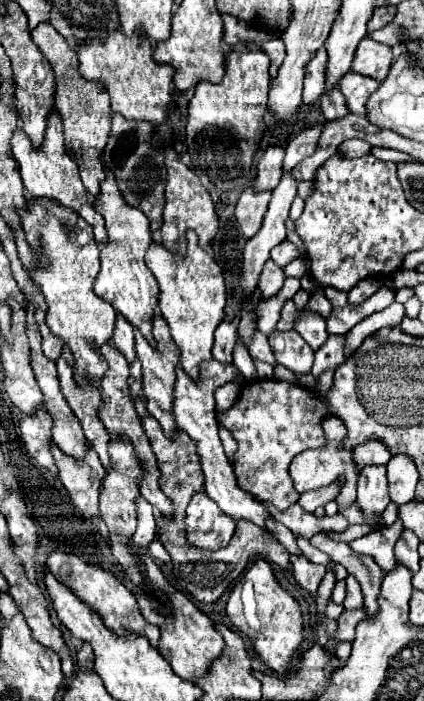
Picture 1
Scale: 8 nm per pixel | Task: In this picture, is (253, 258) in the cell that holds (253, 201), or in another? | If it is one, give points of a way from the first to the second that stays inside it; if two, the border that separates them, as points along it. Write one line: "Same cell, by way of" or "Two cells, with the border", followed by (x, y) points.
Two cells, with the border (247, 240), (251, 239), (259, 231), (259, 228), (261, 228), (265, 214), (267, 213), (273, 195), (273, 191)

